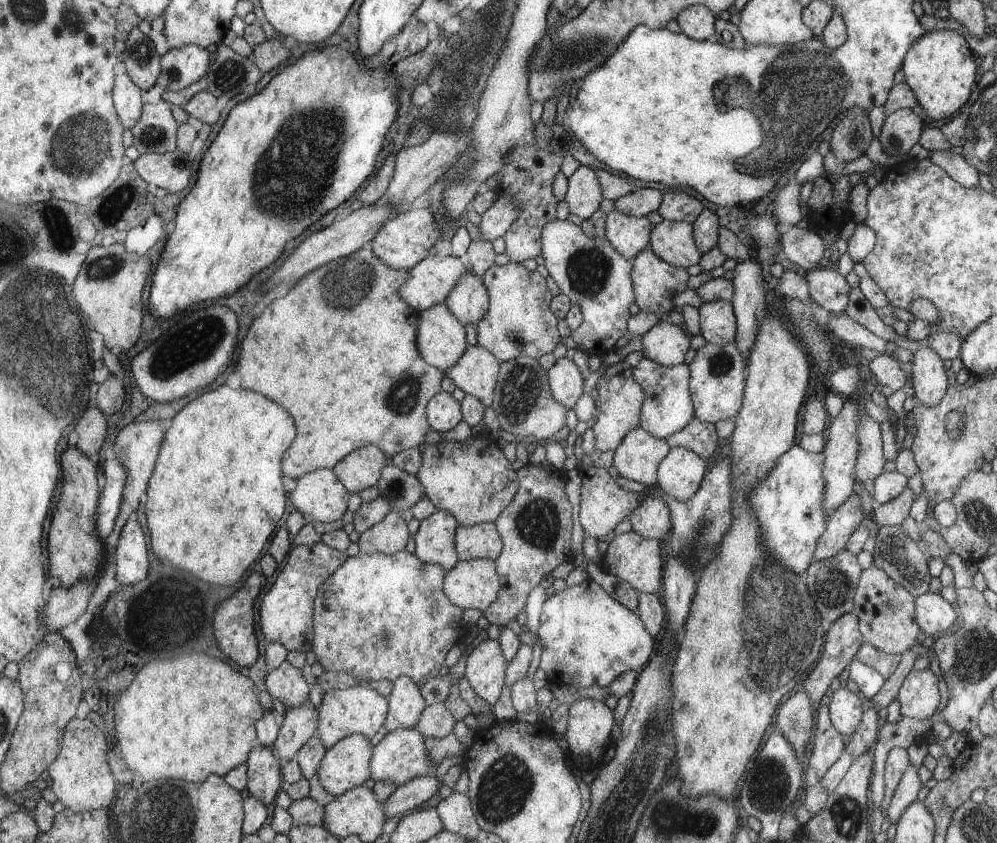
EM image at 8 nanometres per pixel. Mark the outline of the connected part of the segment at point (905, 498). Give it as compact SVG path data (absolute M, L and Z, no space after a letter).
M906 485L906 490L896 496L894 500L883 505L873 506L874 522L878 527L901 526L902 522L910 516L910 507L914 504L914 500L916 500L916 494Z

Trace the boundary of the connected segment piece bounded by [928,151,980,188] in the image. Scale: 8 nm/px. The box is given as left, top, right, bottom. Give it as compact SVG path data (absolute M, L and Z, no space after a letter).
M932 151L928 159L932 164L940 166L958 184L966 188L979 186L980 173L962 155L951 151Z

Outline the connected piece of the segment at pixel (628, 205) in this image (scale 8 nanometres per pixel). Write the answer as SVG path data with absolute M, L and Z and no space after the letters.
M640 188L636 192L621 196L614 202L618 212L636 218L647 217L651 212L658 211L660 204L663 204L663 194L653 188Z

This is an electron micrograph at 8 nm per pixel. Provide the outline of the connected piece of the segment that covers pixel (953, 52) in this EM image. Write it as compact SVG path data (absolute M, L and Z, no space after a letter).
M932 30L920 37L903 60L904 80L918 98L918 109L930 121L954 116L970 98L971 86L980 73L979 58L959 31Z

